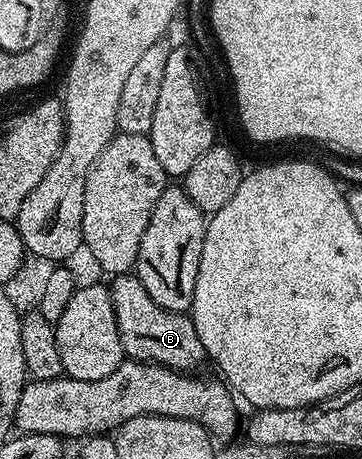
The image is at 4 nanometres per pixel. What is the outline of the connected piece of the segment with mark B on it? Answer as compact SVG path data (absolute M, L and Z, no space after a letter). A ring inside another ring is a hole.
M127 273L117 276L109 284L109 289L116 313L116 323L120 329L122 349L129 358L136 359L139 363L155 363L156 365L171 367L173 371L185 371L187 373L197 372L201 368L198 366L207 362L204 345L200 345L200 337L196 337L194 320L190 318L189 314L181 311L169 311L156 305L156 301L152 301L152 297L148 297L148 289L144 289L144 285L138 279L137 274Z

